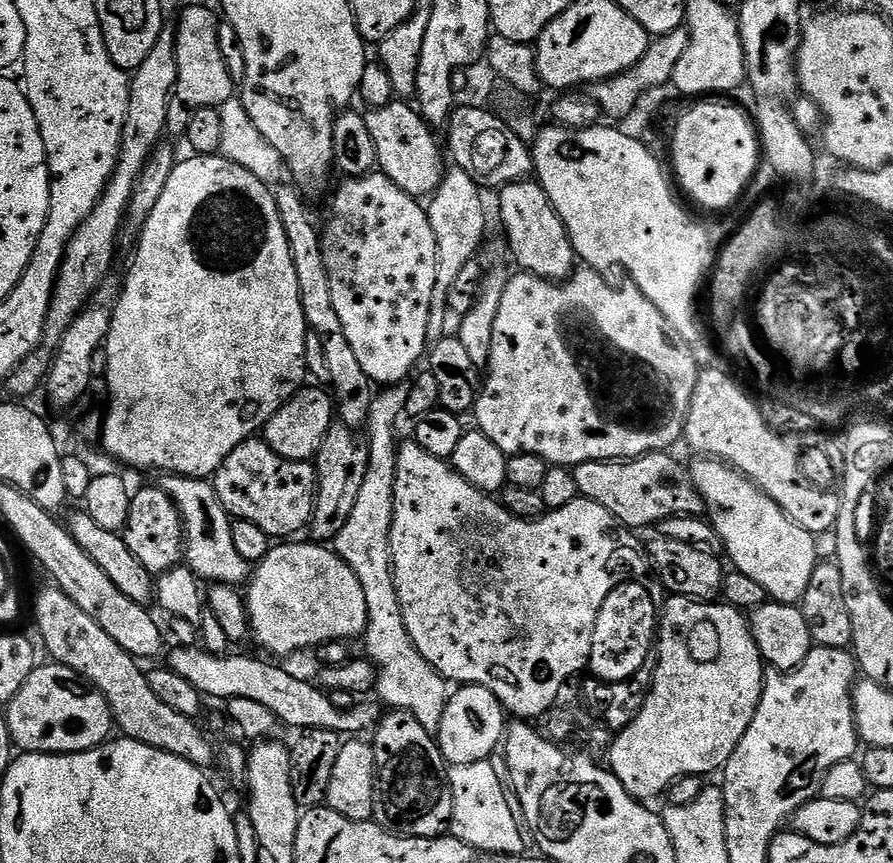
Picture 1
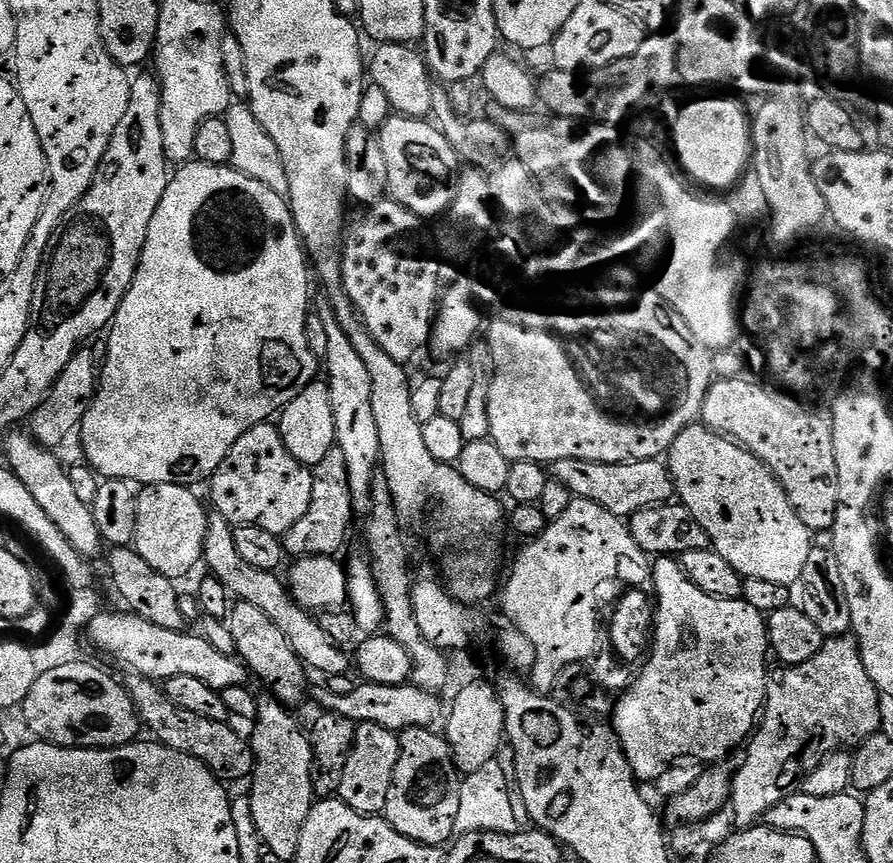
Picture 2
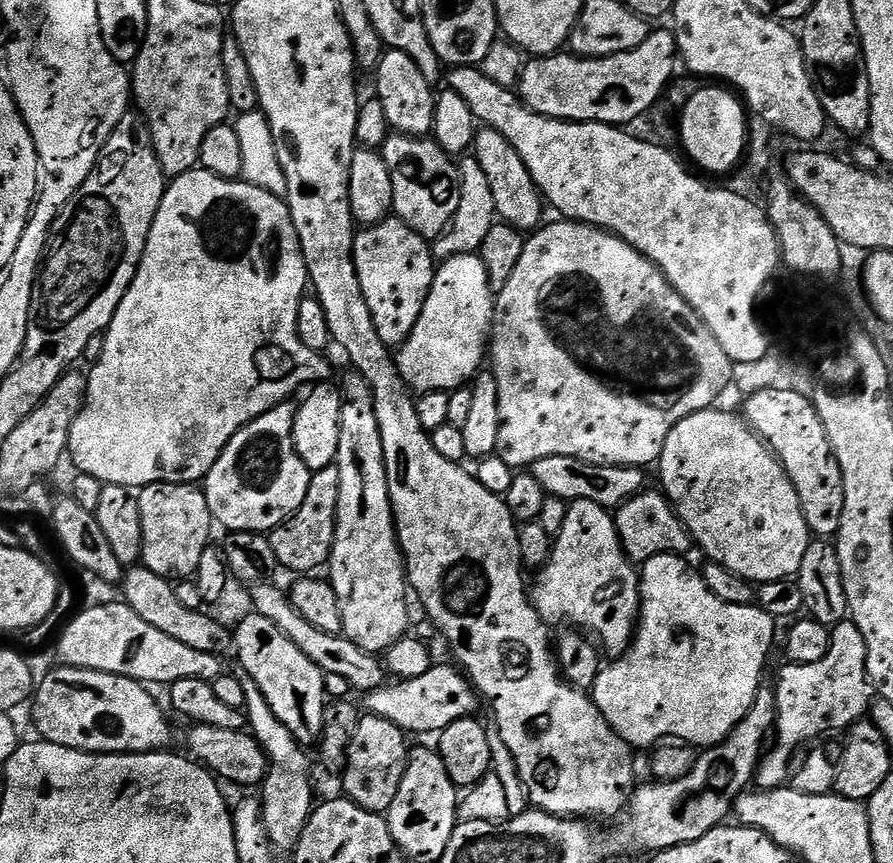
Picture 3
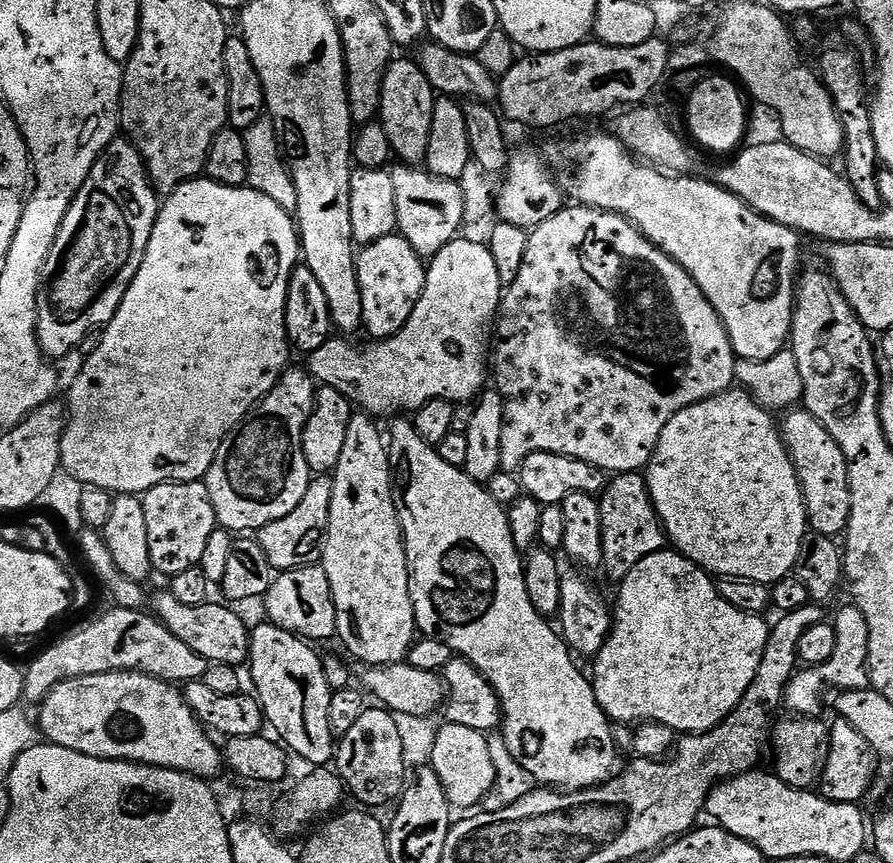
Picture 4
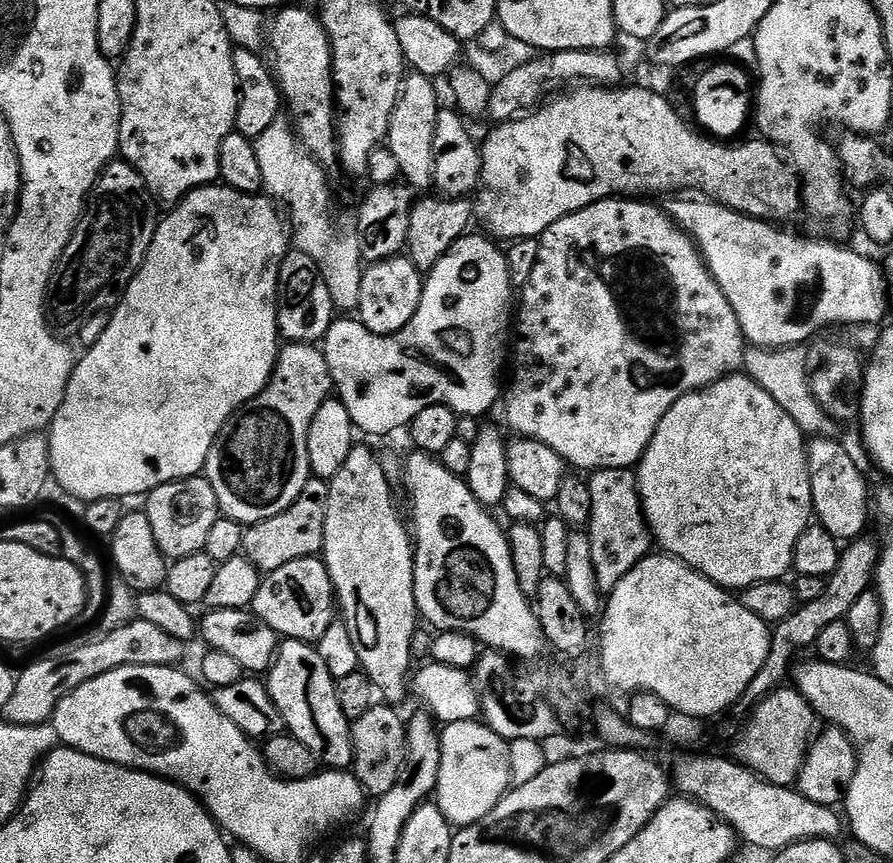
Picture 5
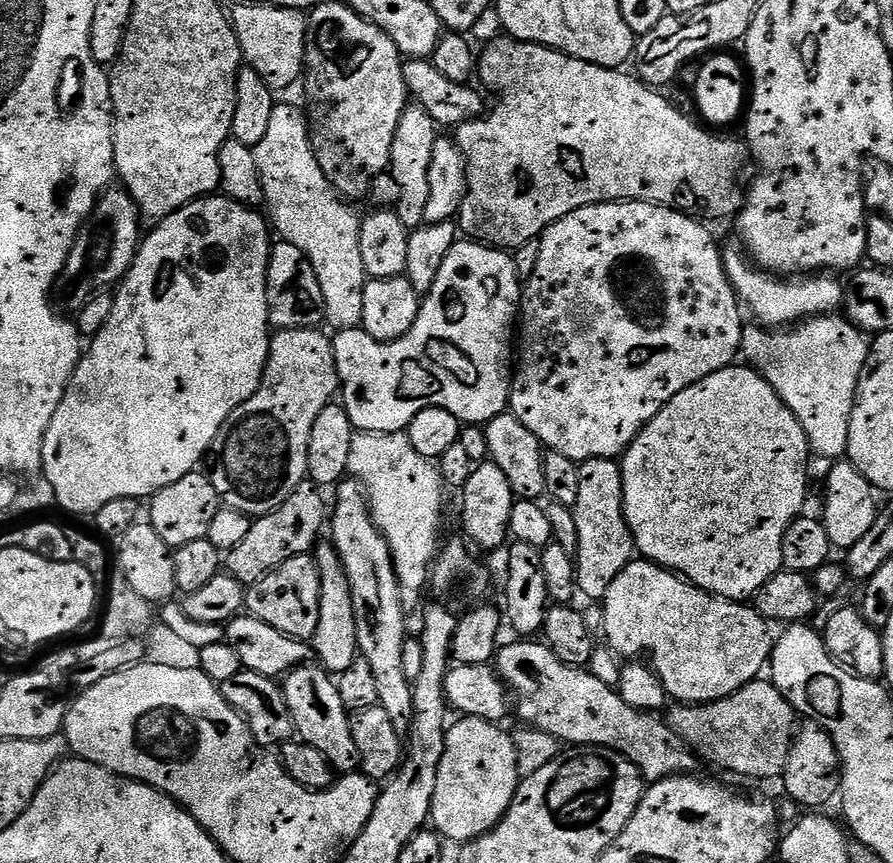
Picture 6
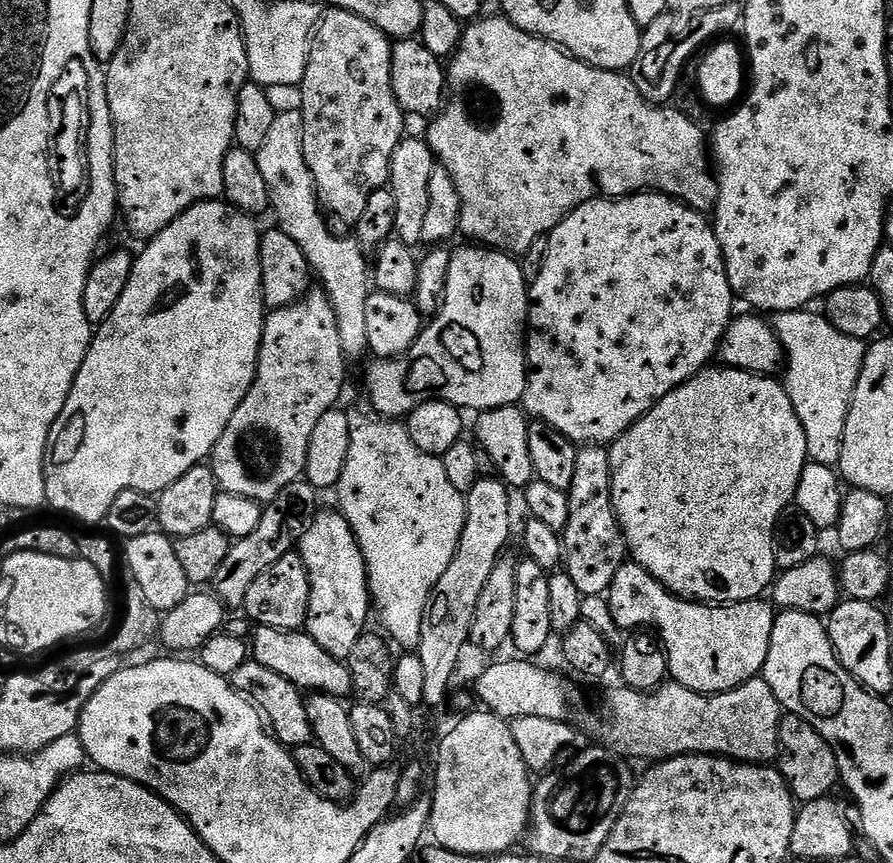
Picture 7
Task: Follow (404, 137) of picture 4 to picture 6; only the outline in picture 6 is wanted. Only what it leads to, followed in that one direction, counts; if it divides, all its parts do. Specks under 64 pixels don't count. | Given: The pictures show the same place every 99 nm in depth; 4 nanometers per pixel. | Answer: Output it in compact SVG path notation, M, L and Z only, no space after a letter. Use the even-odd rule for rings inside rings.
M412 102L405 108L398 122L398 130L394 130L394 146L390 171L394 182L398 182L400 200L395 204L396 217L409 228L423 228L426 218L426 201L430 198L430 154L434 150L434 142L438 135L438 126L426 114L421 104Z

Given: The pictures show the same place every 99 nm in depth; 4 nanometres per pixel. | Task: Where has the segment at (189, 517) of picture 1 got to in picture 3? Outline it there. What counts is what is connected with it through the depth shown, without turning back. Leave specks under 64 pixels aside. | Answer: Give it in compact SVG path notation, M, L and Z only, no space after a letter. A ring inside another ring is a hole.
M272 582L251 585L252 604L256 607L253 608L255 615L274 622L274 626L278 626L278 630L282 630L282 634L286 634L286 638L290 638L290 642L294 642L294 646L298 646L298 650L302 650L302 654L306 654L306 658L314 662L314 666L318 666L323 673L346 678L352 690L367 694L375 688L384 687L386 668L373 653L363 652L342 634L326 634L318 630L318 626L310 626L310 622L306 622L306 618L302 618L302 614L294 610L289 593L285 589L283 592L282 589L275 588L276 586Z

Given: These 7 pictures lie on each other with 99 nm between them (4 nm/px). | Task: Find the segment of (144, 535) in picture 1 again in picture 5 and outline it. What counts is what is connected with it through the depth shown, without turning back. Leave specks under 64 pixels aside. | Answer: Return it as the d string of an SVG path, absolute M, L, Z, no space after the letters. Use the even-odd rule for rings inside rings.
M203 475L158 486L147 493L147 500L146 511L150 526L154 530L154 542L158 542L158 550L169 561L186 558L186 554L203 552L214 522L222 519L218 494L214 494L214 486L210 486L210 482Z

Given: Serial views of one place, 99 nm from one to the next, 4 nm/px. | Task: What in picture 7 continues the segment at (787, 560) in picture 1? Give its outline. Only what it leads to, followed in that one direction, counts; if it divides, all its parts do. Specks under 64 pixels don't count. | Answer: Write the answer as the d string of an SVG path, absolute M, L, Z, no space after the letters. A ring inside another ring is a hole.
M709 366L703 372L699 372L697 376L691 376L685 384L678 386L670 394L666 394L666 398L662 398L657 404L638 422L634 422L627 428L618 439L613 440L608 448L608 457L610 458L610 470L612 471L612 505L616 511L616 517L620 523L620 529L624 535L624 541L628 543L628 550L631 559L642 566L642 570L646 570L653 578L659 582L667 592L671 592L673 596L679 596L681 600L695 600L713 606L727 606L729 604L741 604L747 600L759 600L771 589L773 580L778 575L776 559L774 558L774 534L776 533L776 524L785 512L789 511L790 505L796 499L796 491L798 490L798 482L802 478L802 470L810 463L808 451L806 450L806 434L802 430L802 422L798 422L798 414L794 410L794 406L788 397L788 389L783 383L780 384L776 378L769 378L764 374L755 372L743 372L740 368L729 368L727 366Z

